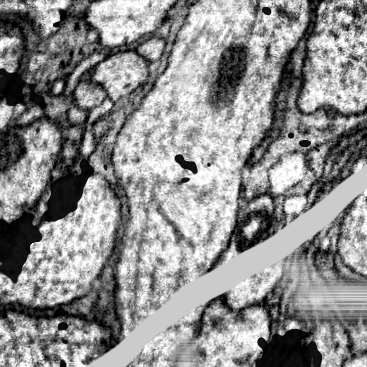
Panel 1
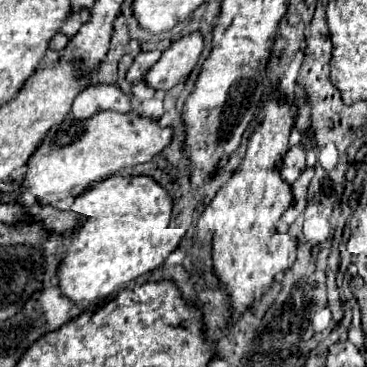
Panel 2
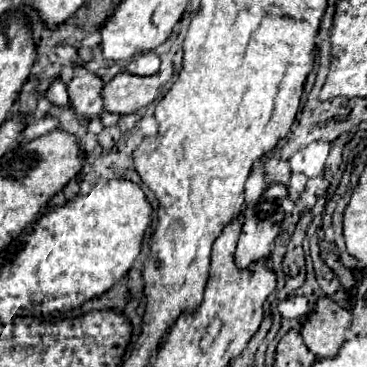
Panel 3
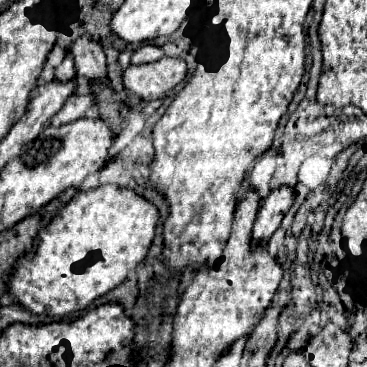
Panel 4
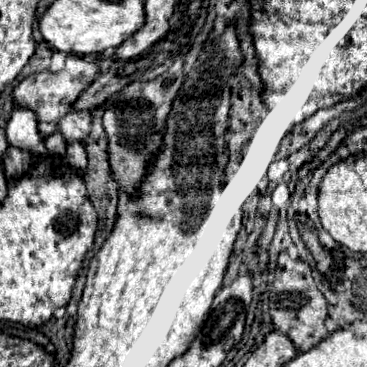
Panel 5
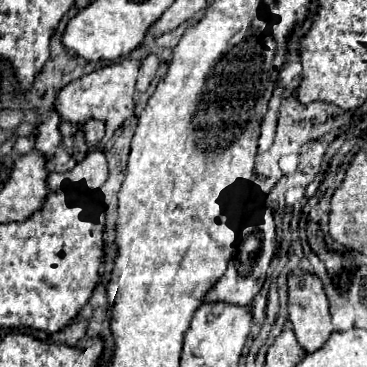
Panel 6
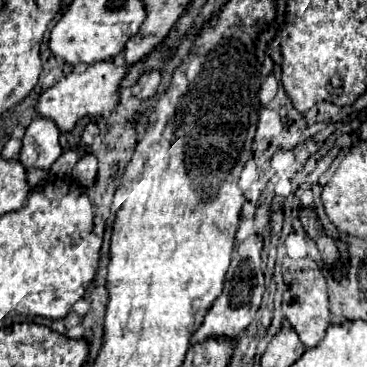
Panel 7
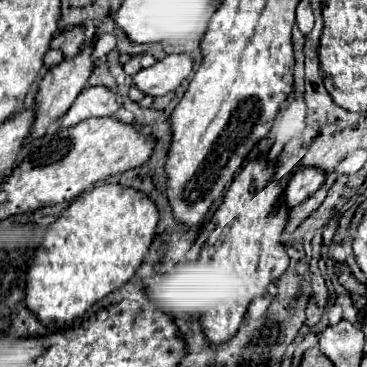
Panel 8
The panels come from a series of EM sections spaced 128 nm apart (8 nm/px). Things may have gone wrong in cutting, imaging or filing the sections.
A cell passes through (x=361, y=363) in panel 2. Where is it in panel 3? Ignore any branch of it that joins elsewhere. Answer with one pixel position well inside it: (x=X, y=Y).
(x=324, y=329)

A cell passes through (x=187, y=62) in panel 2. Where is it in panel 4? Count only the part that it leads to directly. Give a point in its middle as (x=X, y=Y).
(x=150, y=82)

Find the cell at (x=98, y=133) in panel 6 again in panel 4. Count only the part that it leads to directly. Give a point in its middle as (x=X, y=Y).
(x=91, y=62)

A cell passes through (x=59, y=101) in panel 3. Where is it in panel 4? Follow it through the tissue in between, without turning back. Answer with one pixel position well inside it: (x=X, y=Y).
(x=66, y=71)

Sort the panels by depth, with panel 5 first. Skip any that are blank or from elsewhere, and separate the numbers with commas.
5, 7, 6, 1, 3, 4, 8, 2

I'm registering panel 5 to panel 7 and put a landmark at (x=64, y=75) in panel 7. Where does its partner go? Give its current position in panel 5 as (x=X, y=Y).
(x=60, y=57)

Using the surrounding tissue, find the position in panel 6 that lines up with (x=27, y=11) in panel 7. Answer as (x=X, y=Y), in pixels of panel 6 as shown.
(x=32, y=13)

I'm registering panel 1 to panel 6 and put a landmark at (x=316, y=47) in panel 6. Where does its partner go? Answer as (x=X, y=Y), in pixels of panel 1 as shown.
(x=309, y=52)

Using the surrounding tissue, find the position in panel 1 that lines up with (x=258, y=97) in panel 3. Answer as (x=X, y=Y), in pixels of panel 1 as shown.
(x=246, y=98)

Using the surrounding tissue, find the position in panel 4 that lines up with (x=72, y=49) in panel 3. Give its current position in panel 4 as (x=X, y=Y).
(x=78, y=39)

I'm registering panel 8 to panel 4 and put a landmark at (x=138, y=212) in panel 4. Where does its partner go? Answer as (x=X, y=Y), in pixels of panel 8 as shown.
(x=129, y=215)

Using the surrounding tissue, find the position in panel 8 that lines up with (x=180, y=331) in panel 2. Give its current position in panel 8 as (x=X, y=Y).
(x=182, y=328)

